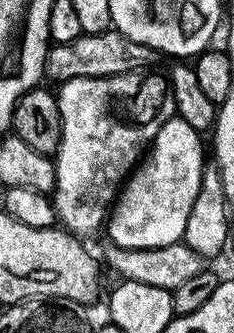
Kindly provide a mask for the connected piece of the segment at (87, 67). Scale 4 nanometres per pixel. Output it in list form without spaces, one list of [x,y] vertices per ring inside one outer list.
[[[115,29],[94,35],[82,33],[75,37],[75,41],[53,43],[50,46],[45,58],[45,79],[54,79],[54,84],[60,85],[75,77],[115,77],[148,68],[152,59],[155,59],[155,53],[150,47],[139,45],[139,41],[131,41],[131,37]]]

